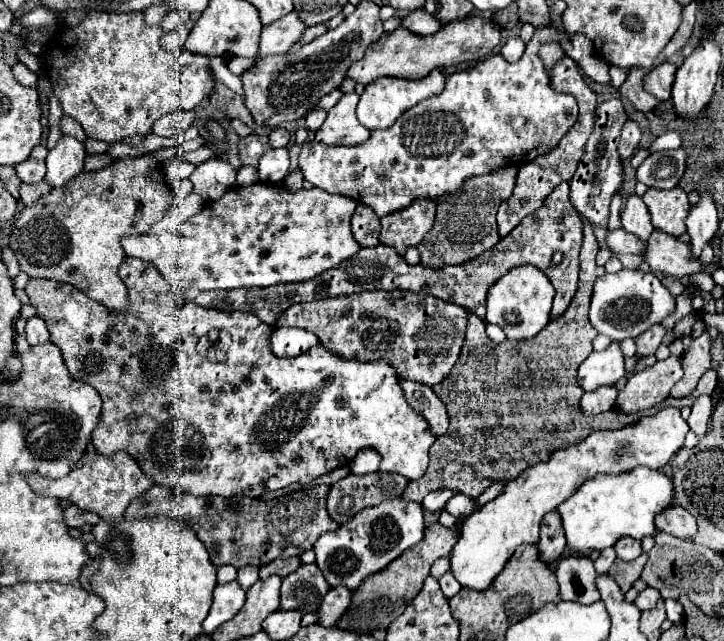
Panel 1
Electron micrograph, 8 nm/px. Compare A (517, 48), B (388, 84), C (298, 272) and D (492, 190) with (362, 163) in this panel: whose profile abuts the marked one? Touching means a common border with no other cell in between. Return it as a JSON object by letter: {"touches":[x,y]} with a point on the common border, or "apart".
{"A":{"touches":[513,62]},"B":{"touches":[411,107]},"C":{"touches":[337,194]},"D":{"touches":[476,176]}}

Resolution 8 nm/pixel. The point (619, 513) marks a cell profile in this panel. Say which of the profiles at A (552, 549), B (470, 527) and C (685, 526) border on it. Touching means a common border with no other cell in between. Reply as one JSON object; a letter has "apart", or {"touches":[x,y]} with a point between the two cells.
{"A":{"touches":[563,530]},"B":{"touches":[607,474]},"C":{"touches":[658,514]}}

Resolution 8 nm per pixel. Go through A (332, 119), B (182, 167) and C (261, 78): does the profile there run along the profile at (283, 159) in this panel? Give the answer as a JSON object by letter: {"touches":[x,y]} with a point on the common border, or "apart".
{"A":"apart","B":"apart","C":"apart"}

